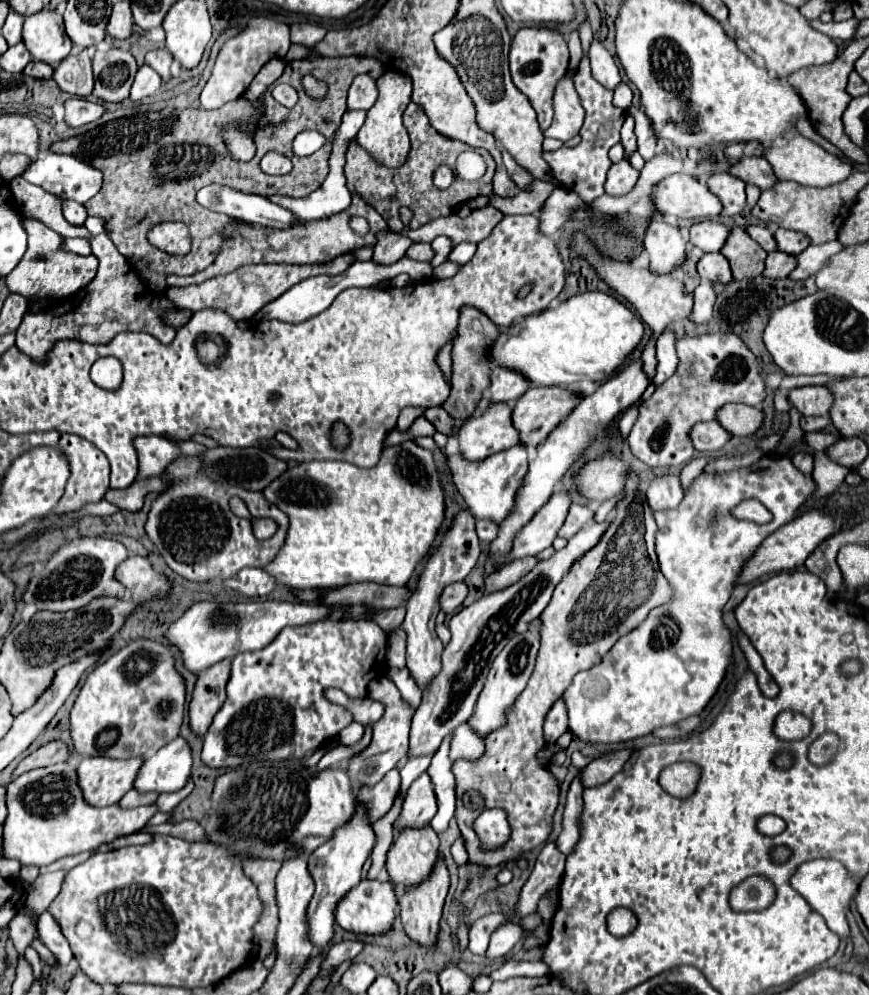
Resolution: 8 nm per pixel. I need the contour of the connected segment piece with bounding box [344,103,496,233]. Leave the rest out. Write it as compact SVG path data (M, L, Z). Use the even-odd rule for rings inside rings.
M410 103L406 107L404 123L406 123L406 129L408 129L408 135L410 135L410 153L408 153L406 163L402 167L390 169L390 167L378 163L378 161L374 161L374 157L370 157L370 153L366 153L362 147L358 147L354 143L352 143L352 147L348 147L346 167L344 167L346 179L348 179L348 189L360 193L368 203L372 203L374 209L384 217L384 221L388 223L388 227L392 231L400 233L404 229L404 225L398 217L398 209L404 207L404 205L414 211L414 219L410 221L408 229L418 229L418 227L430 223L432 219L452 215L456 211L454 207L460 205L460 203L466 203L466 201L472 201L476 197L492 193L492 177L494 177L494 171L496 171L496 163L486 149L482 149L482 157L486 159L488 171L480 181L466 183L462 179L454 179L454 183L448 189L438 189L432 183L436 169L440 165L448 165L454 171L454 161L456 161L458 153L470 149L470 147L462 141L448 139L448 137L440 135L438 131L434 131L432 125L428 123L428 117L422 113L422 109L416 103Z

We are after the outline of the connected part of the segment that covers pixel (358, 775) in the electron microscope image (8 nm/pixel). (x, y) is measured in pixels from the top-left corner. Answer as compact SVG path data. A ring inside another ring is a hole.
M379 676L370 681L368 685L368 697L372 697L374 701L380 701L384 705L384 715L380 721L374 723L374 735L372 735L372 743L354 759L348 761L346 773L350 777L352 783L360 783L360 785L376 785L390 769L400 767L406 761L406 753L408 753L408 745L410 745L410 721L414 715L414 709L410 709L410 705L406 705L406 701L402 701L402 695L398 693L397 687L385 676Z

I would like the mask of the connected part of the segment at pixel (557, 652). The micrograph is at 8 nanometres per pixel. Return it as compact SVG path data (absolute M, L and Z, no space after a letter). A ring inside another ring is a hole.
M628 471L626 489L616 505L616 517L610 521L602 541L598 541L590 553L584 553L554 589L548 607L540 615L542 645L536 669L526 689L518 695L518 701L514 701L506 725L494 729L490 737L484 737L486 751L480 759L456 759L452 763L456 777L456 821L466 841L468 865L496 867L548 839L560 789L554 773L538 759L544 745L542 723L546 713L562 697L578 671L598 665L622 635L640 625L654 607L670 599L672 591L660 573L654 553L654 515L644 495L638 491L638 483L640 477ZM490 807L502 807L508 813L512 835L502 849L484 853L480 851L472 823Z

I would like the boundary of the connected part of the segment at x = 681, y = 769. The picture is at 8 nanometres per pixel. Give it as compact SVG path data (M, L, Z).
M676 763L676 765L666 767L660 773L660 785L670 795L688 797L696 787L698 777L700 777L700 769L694 763Z

